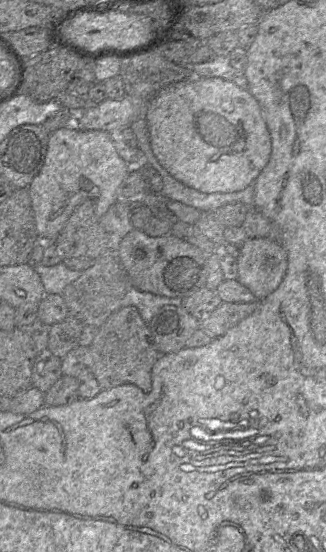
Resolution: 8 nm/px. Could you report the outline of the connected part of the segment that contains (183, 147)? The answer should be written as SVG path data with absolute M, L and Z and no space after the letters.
M193 77L170 84L145 104L145 120L159 164L176 180L202 193L245 189L271 155L271 137L259 103L232 81Z

